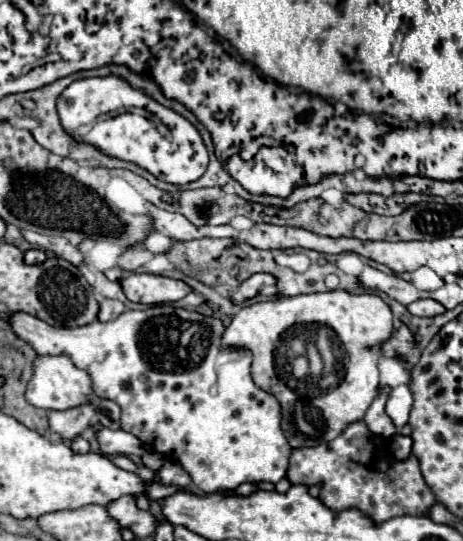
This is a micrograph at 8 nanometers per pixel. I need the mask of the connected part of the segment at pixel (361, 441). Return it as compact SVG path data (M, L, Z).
M364 420L348 424L340 432L340 436L336 436L330 442L322 442L318 446L294 448L290 454L290 466L288 466L286 478L290 480L290 484L318 484L320 486L318 500L324 506L328 506L334 512L358 508L364 514L368 514L374 524L382 524L394 516L404 516L404 514L426 516L430 512L430 508L436 504L436 498L434 498L432 490L428 488L428 484L424 482L424 476L420 472L418 458L410 454L406 460L400 460L400 464L398 464L388 450L388 440L372 434Z

